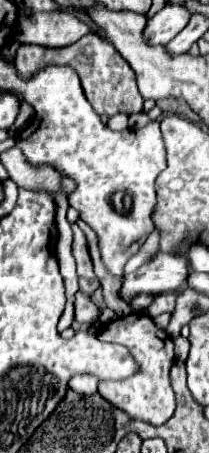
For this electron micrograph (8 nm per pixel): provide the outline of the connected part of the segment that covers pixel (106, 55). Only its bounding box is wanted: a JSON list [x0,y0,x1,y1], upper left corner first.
[16,17,142,115]

